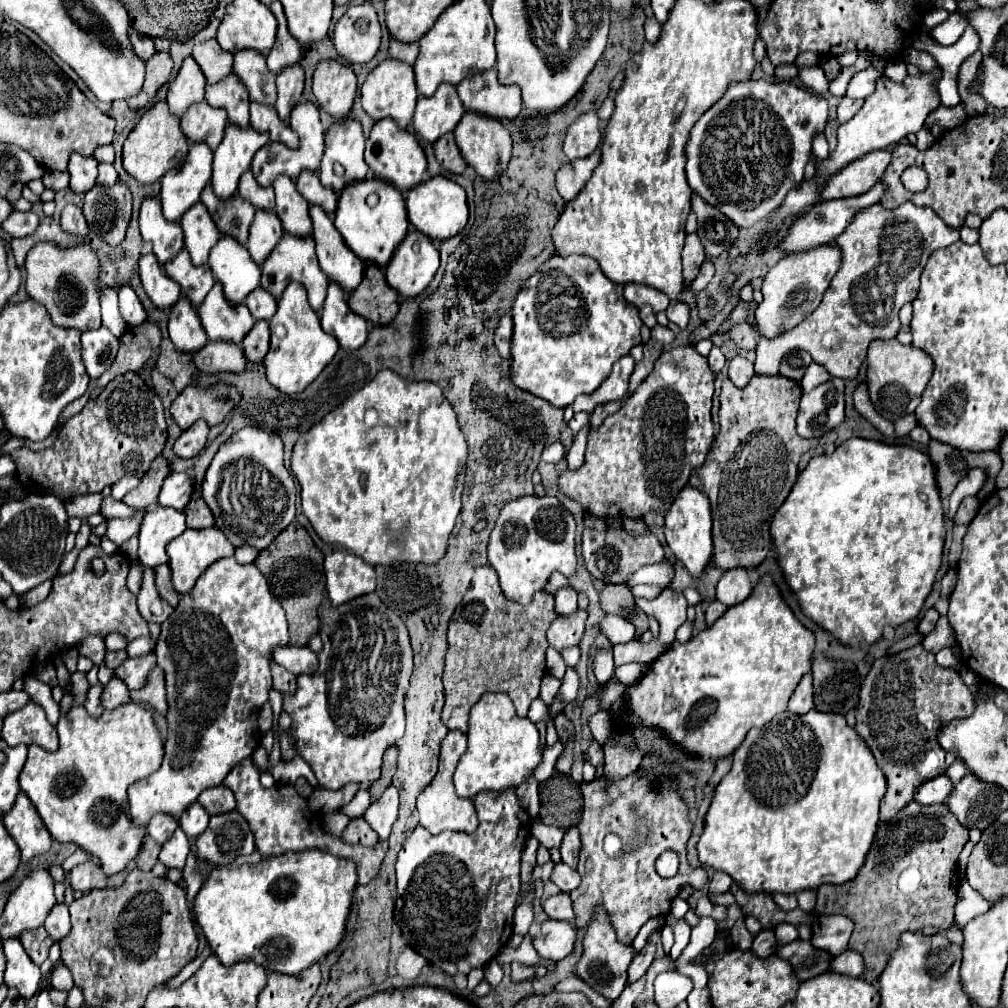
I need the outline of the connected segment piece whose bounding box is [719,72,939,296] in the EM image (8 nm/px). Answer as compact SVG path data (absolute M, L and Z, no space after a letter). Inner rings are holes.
M923 72L921 78L907 78L907 84L895 84L891 80L887 80L885 76L877 82L877 90L865 98L865 104L863 108L845 124L839 126L839 132L837 132L837 148L835 152L831 152L827 158L823 158L819 164L817 164L817 170L815 170L815 176L809 178L809 180L803 180L799 184L799 188L793 188L785 202L767 216L767 228L765 232L757 238L757 242L749 248L749 252L743 256L743 262L741 262L741 272L727 272L719 284L721 292L723 294L731 294L737 278L745 272L745 270L751 270L753 266L759 264L759 260L763 258L763 254L769 250L769 246L773 246L777 242L777 236L779 236L779 230L785 226L785 220L787 218L797 218L801 214L805 214L809 208L817 206L819 204L819 196L821 196L821 190L825 188L825 184L837 174L841 172L845 166L849 166L851 162L863 158L865 154L869 152L875 152L875 150L887 150L889 146L897 144L901 138L905 138L907 134L915 134L921 130L927 114L931 114L937 106L939 106L939 94L937 90L933 88L937 82L931 74Z

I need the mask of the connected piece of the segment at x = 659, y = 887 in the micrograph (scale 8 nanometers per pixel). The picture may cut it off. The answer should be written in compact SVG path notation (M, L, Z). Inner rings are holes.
M641 768L633 774L609 780L597 776L591 782L581 782L583 792L583 816L579 820L581 832L581 856L579 868L581 886L571 892L573 908L577 914L577 928L585 928L595 916L595 908L603 906L613 924L617 938L625 944L631 944L639 928L653 916L667 914L671 910L671 900L677 896L683 884L701 888L709 882L705 868L691 868L687 862L687 842L693 832L693 824L687 816L687 802L677 792L677 780L673 778L649 778ZM639 816L647 816L653 822L653 838L641 852L627 858L611 858L603 852L603 838L609 832L627 836L627 830L633 828L633 822ZM675 850L679 854L679 872L673 878L661 878L655 872L655 860L661 852Z

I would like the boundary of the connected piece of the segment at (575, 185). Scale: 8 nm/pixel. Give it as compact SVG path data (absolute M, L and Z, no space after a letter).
M601 144L597 146L597 150L591 156L587 156L587 160L569 162L565 166L565 170L557 172L557 190L563 196L563 200L569 202L579 194L579 190L589 182L593 170L599 166L599 162L601 162Z

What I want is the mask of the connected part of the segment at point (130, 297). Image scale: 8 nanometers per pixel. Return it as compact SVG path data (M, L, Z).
M123 286L119 290L119 310L121 310L121 318L131 328L143 324L145 318L147 318L145 310L143 310L139 298L137 298L137 294L129 286Z

